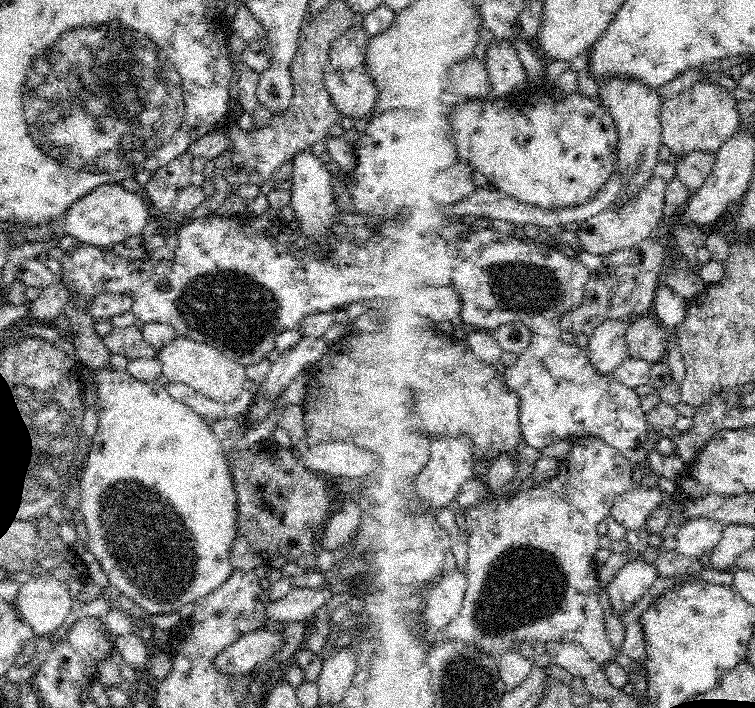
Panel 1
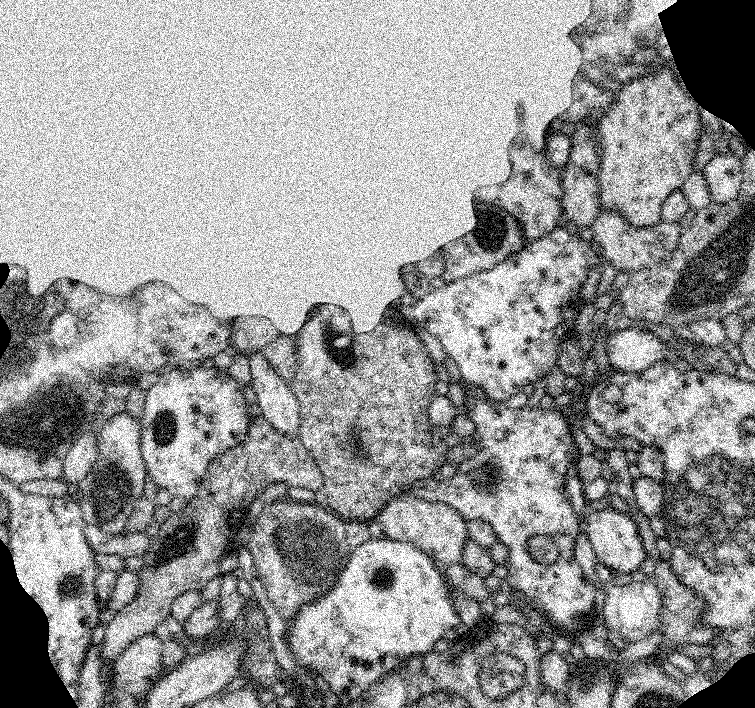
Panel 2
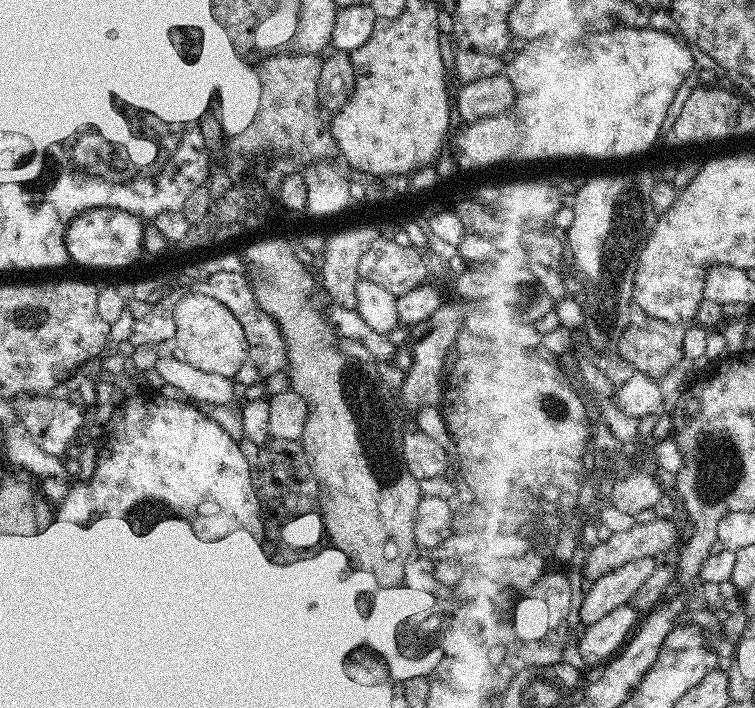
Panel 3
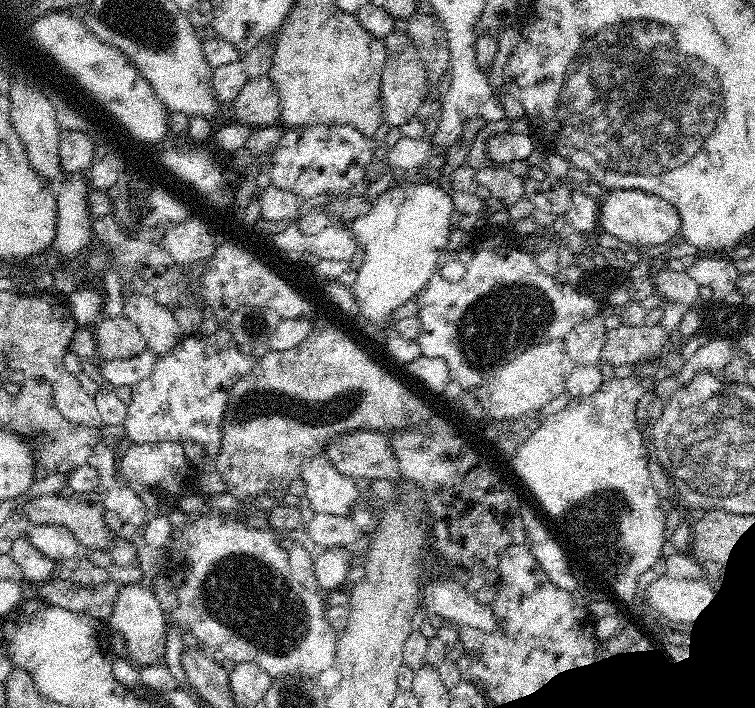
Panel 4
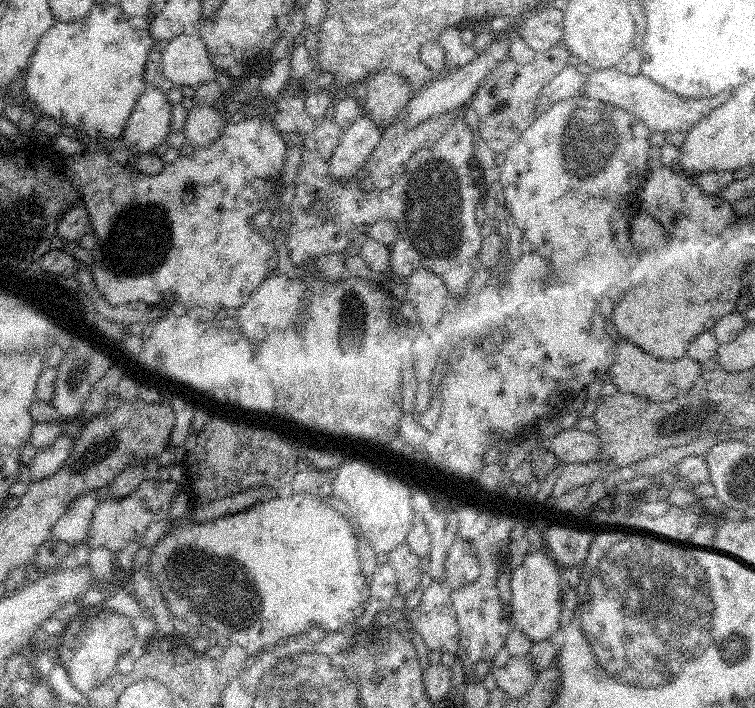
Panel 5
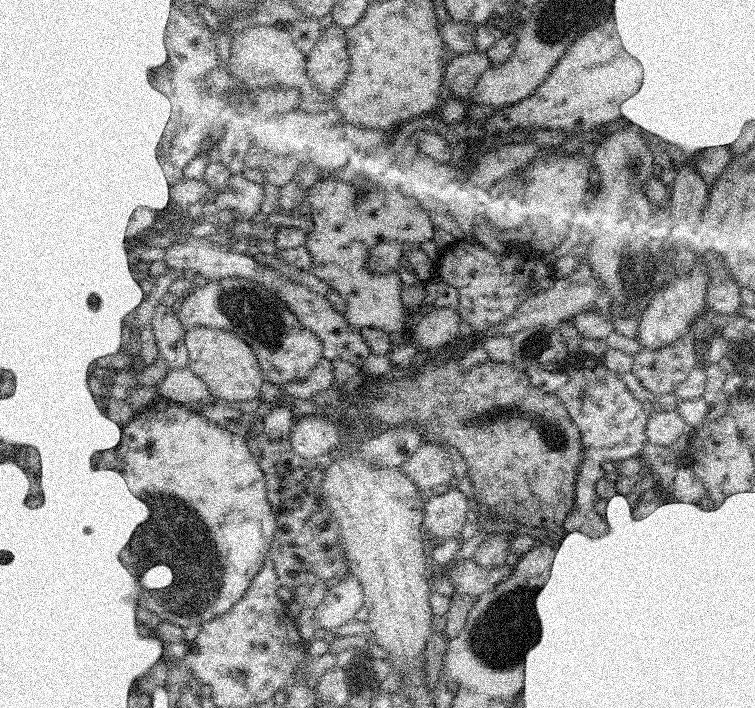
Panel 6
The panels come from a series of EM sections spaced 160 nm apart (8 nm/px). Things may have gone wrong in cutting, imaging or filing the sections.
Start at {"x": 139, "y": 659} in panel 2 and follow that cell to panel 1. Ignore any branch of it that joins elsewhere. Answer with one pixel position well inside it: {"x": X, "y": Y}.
{"x": 238, "y": 658}

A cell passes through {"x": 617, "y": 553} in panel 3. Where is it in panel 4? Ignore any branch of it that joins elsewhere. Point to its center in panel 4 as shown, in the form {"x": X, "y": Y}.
{"x": 82, "y": 514}

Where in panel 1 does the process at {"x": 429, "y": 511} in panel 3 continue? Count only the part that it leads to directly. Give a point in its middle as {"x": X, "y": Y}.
{"x": 452, "y": 463}

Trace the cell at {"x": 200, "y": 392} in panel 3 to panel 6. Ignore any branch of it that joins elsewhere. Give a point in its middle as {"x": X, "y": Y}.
{"x": 181, "y": 385}

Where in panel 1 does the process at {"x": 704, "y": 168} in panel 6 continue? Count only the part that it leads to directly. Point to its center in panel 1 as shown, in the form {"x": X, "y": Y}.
{"x": 694, "y": 170}

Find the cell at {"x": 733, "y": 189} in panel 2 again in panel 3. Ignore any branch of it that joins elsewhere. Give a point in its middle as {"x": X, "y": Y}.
{"x": 249, "y": 15}

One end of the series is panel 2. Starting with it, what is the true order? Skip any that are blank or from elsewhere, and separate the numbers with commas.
2, 5, 1, 4, 6, 3

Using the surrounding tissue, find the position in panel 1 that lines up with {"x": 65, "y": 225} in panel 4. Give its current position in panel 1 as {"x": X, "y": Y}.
{"x": 708, "y": 235}

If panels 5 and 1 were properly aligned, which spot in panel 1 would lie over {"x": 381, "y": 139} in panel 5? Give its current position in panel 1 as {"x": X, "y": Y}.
{"x": 598, "y": 340}

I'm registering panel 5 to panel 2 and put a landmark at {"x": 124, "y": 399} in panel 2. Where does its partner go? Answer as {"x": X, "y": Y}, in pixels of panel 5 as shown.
{"x": 134, "y": 330}

